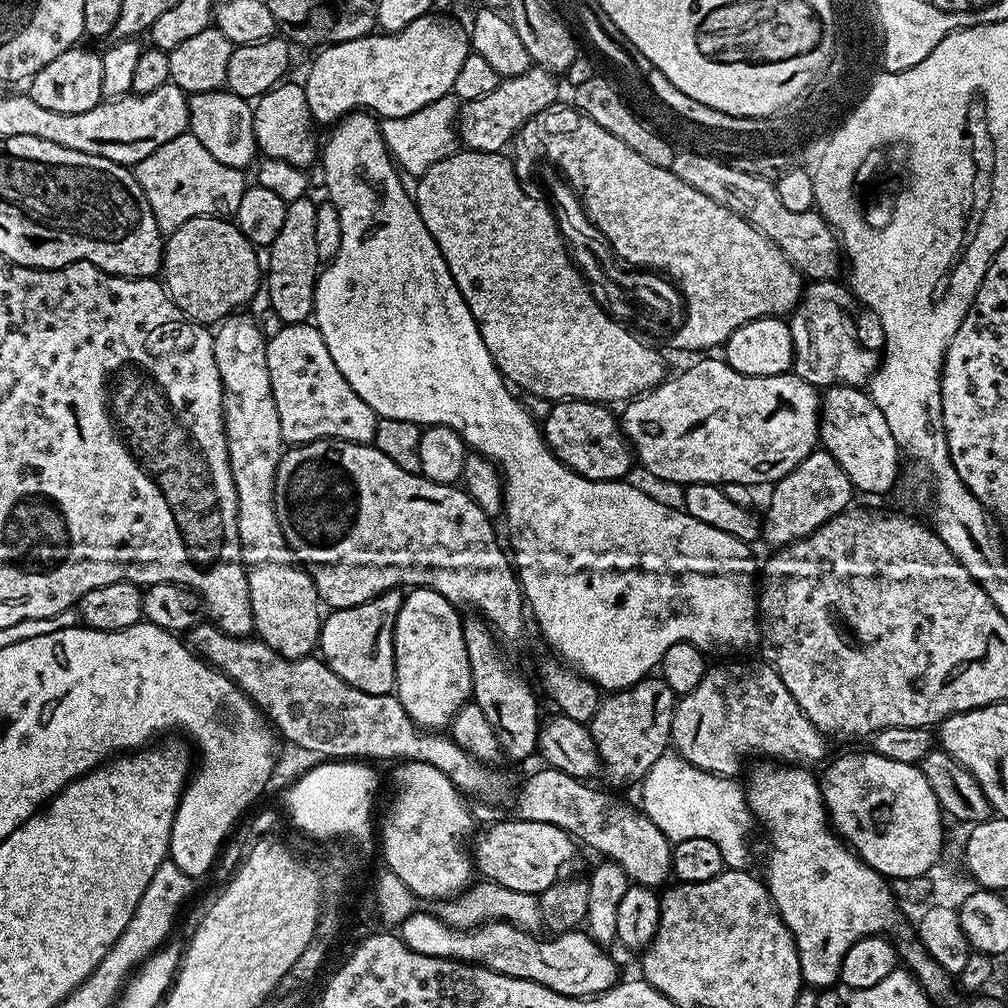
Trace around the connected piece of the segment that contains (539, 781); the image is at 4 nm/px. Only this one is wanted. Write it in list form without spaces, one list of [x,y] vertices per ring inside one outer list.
[[[547,766],[541,767],[542,770],[534,773],[520,790],[518,798],[517,817],[524,821],[550,822],[560,829],[566,830],[579,843],[583,842],[592,849],[600,852],[599,855],[616,861],[627,872],[629,879],[632,879],[641,887],[661,887],[669,879],[672,867],[672,844],[666,836],[649,820],[645,813],[636,807],[614,796],[611,791],[598,790],[590,787],[589,783],[574,779],[565,771]]]

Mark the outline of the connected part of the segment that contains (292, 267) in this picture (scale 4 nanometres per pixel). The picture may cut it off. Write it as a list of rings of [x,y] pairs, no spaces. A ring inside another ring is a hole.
[[[312,198],[295,200],[288,204],[286,222],[278,238],[267,249],[266,292],[268,304],[281,325],[302,324],[313,315],[316,307],[316,277],[321,271],[322,262],[318,258],[318,246],[314,246],[314,229],[318,219],[317,201]]]

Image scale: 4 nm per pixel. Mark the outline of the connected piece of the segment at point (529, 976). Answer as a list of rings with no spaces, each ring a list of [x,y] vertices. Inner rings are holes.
[[[416,910],[399,925],[398,935],[418,954],[481,964],[498,974],[538,982],[567,996],[600,996],[618,983],[615,958],[605,945],[596,943],[584,930],[561,932],[548,938],[552,940],[539,940],[529,929],[517,928],[507,920],[477,924],[474,928],[455,928],[441,920],[439,915],[432,913],[431,916]]]

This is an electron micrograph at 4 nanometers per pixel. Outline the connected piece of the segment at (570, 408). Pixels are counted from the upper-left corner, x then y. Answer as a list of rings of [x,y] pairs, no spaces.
[[[561,400],[559,402],[553,403],[552,409],[549,412],[549,416],[542,420],[542,431],[544,434],[544,440],[548,444],[548,448],[552,453],[557,456],[564,465],[567,466],[570,470],[574,470],[578,475],[585,476],[591,480],[618,480],[623,481],[624,476],[628,471],[631,470],[632,466],[634,467],[634,453],[632,448],[628,443],[627,437],[624,436],[624,432],[621,428],[621,421],[618,419],[617,413],[613,411],[611,407],[595,404],[589,400]]]

